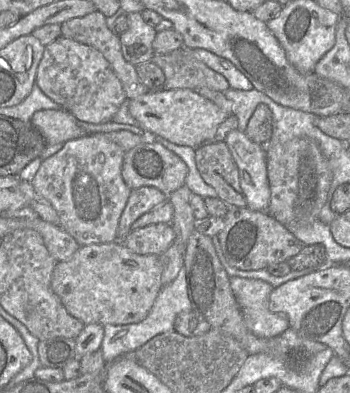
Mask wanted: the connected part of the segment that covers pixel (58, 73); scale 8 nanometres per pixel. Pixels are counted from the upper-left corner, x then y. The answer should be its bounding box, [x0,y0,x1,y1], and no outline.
[35,36,127,124]

